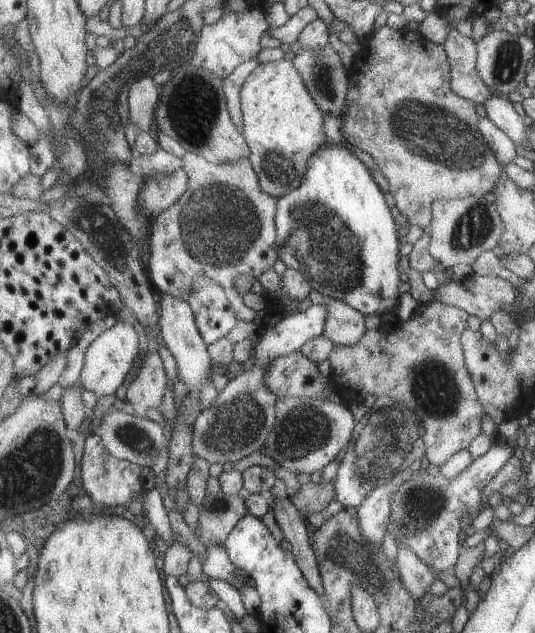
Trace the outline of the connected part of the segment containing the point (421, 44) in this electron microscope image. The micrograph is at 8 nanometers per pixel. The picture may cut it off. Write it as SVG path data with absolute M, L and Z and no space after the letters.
M386 25L375 31L370 40L366 40L368 56L362 62L362 69L355 66L351 69L343 133L352 148L360 148L375 158L389 180L397 208L409 218L411 224L417 224L425 230L432 226L434 202L470 196L484 199L486 194L496 190L505 174L505 166L480 130L478 102L464 98L454 90L454 64L447 48L422 35L402 36Z

